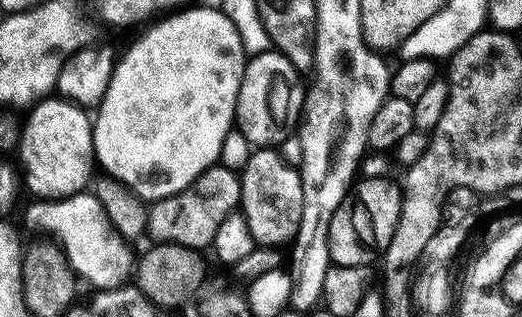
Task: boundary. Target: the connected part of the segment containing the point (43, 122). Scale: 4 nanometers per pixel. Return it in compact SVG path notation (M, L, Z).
M43 99L29 110L30 118L25 118L22 126L22 134L20 136L20 154L22 153L22 169L26 172L26 181L24 177L24 185L31 189L35 194L33 195L38 199L57 199L60 197L73 197L75 193L83 192L91 184L92 176L90 177L90 168L95 168L96 158L94 155L94 131L92 128L91 118L85 117L83 110L79 106L65 100L57 99L58 101L50 101L54 99Z

